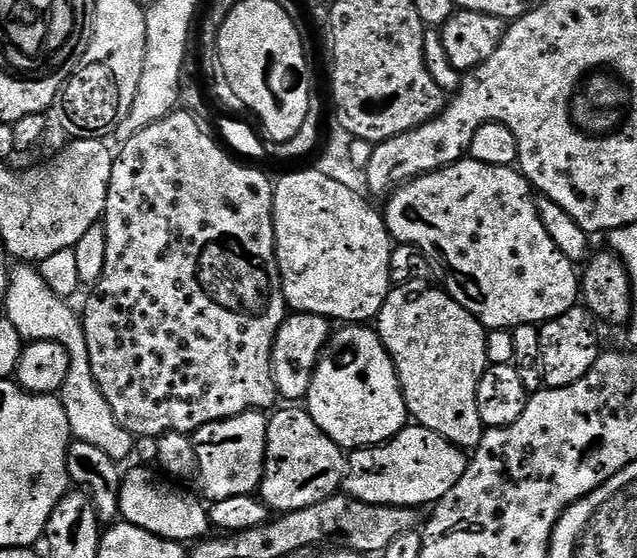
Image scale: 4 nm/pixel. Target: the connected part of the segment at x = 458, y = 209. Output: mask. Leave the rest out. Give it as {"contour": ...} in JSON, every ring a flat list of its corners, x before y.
{"contour":[[471,159,456,161,452,165,447,165,445,169,439,169,433,173,428,173,424,177,416,177,413,181,403,185,401,189,396,190,387,198,388,213,386,209,386,220,388,222,388,231,393,238,402,245,414,245,424,254,427,264,433,265,440,272,442,288,449,297,453,297,470,315,474,315,480,320,480,324,485,330,494,329,517,329,519,325,535,325,537,327,546,321,553,321,558,315,566,311,577,308,578,302,582,297,582,277,578,272,577,266,558,247,554,247,554,239,546,235,546,227,542,227,542,219,536,210,536,197,528,180,524,178,513,166,490,167,486,163,478,163]]}

